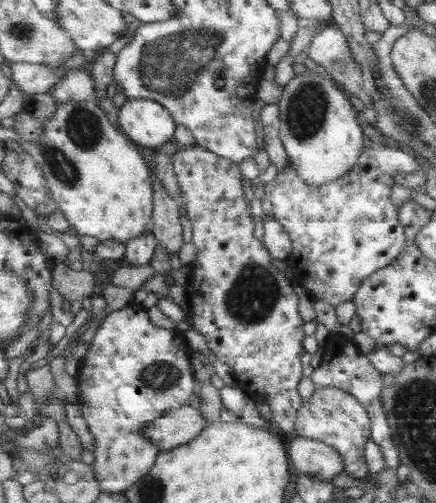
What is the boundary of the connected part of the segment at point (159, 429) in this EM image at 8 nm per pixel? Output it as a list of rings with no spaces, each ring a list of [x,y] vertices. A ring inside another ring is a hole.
[[[186,405],[170,409],[157,420],[146,424],[144,436],[159,451],[170,451],[197,439],[209,424],[200,409]]]

